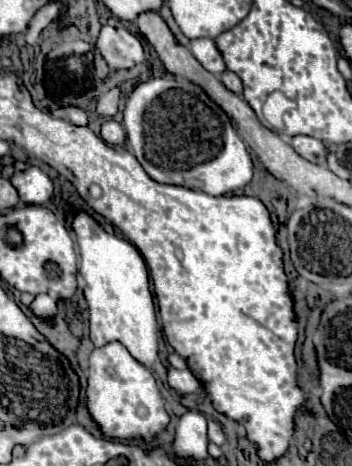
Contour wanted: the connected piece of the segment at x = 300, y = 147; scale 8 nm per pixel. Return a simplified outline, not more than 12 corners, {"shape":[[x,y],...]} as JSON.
{"shape":[[294,135],[292,147],[312,163],[326,165],[326,145],[308,135]]}

